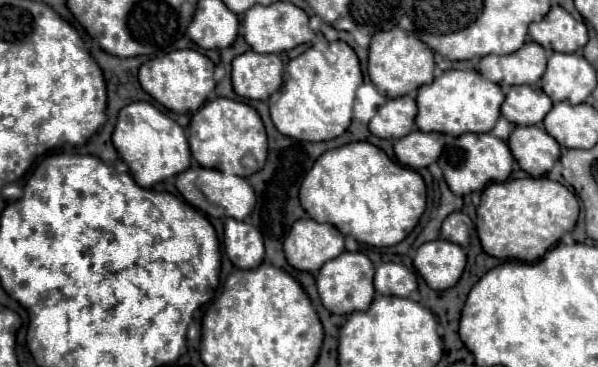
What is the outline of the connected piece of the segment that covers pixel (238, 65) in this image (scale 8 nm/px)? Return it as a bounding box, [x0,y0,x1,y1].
[232,51,282,99]

